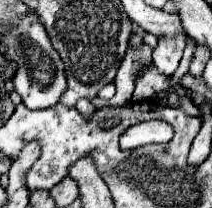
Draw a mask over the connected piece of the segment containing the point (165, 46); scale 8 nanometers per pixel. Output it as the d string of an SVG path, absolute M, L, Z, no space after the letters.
M185 35L175 37L159 37L157 47L153 49L153 63L163 75L173 75L179 67L181 55L185 49Z

